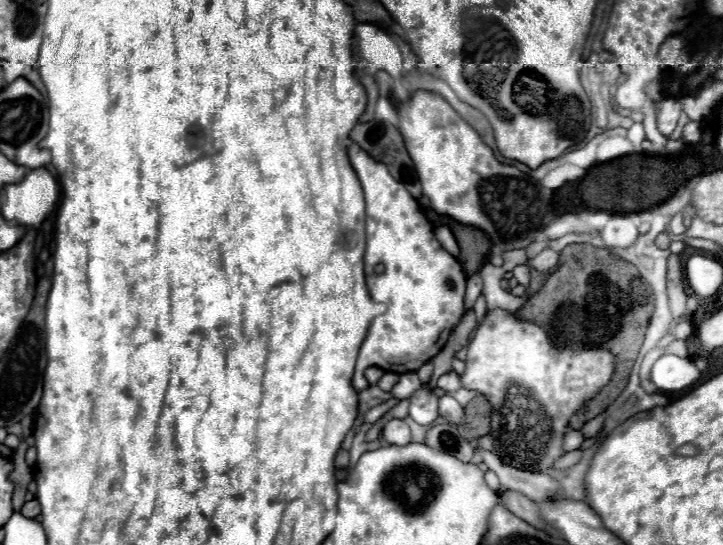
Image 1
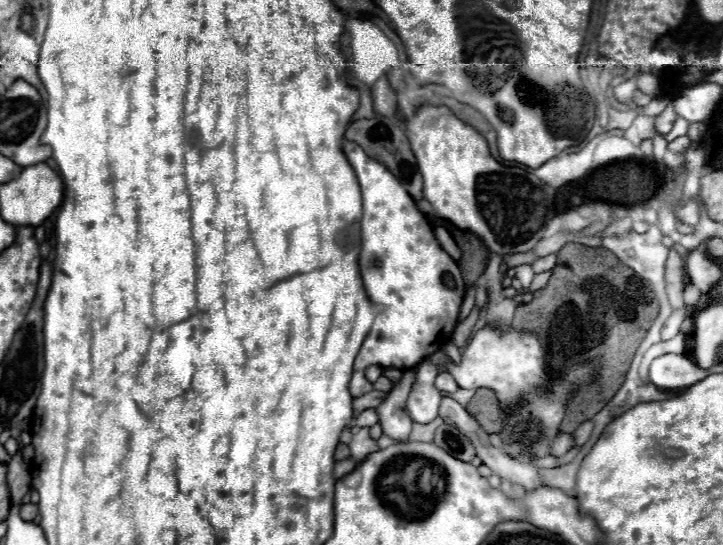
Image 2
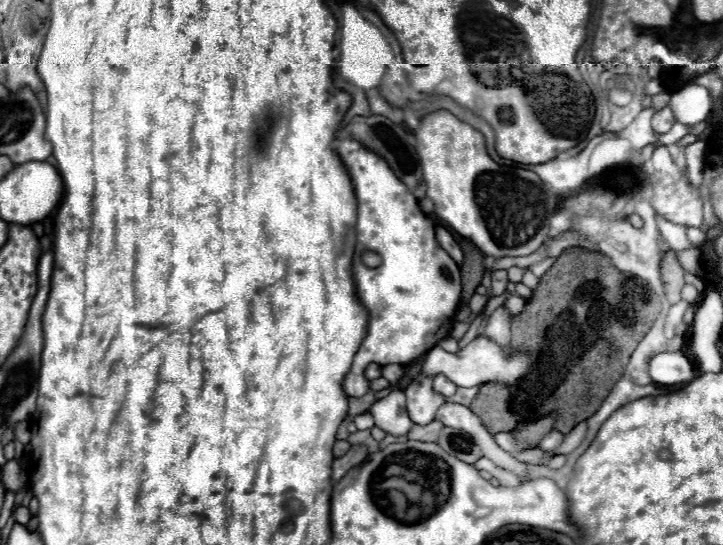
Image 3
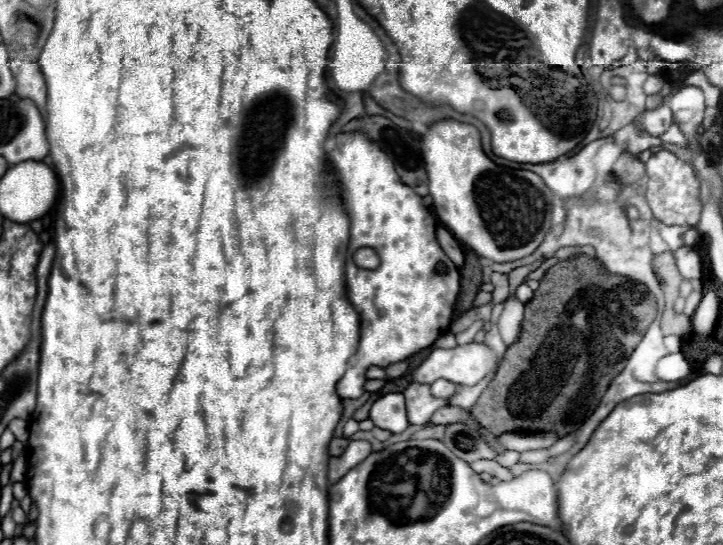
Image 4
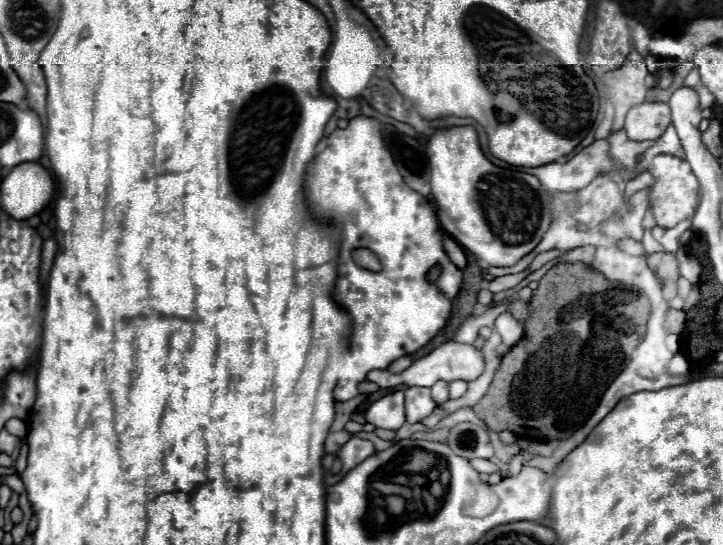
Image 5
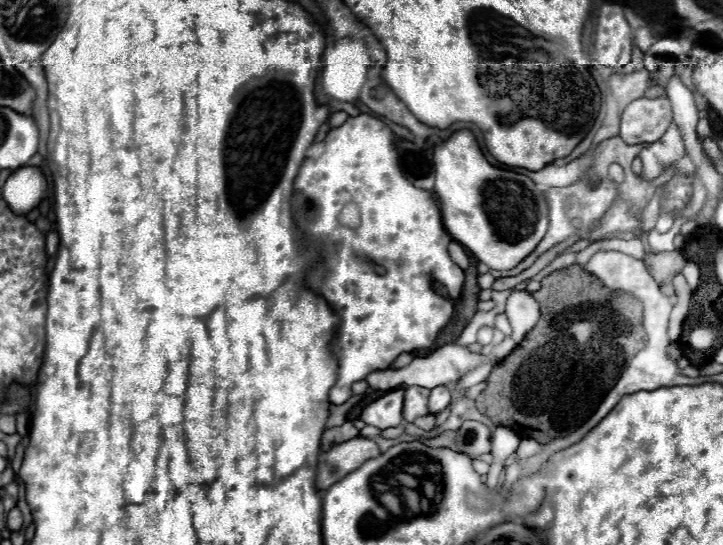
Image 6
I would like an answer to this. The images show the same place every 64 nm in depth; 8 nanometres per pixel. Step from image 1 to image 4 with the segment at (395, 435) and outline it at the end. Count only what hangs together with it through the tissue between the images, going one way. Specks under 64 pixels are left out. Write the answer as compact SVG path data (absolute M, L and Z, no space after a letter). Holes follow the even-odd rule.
M396 392L396 394L386 394L386 396L378 398L372 404L368 418L374 422L374 426L378 426L382 430L390 430L394 434L406 430L408 418L406 418L404 396L400 392Z

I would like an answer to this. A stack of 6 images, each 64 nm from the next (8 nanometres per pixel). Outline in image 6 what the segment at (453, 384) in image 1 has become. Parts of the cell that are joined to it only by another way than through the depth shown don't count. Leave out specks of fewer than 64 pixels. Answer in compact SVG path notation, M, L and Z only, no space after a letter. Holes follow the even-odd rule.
M444 386L432 388L430 398L428 398L428 412L434 414L434 416L438 416L448 404L450 404L450 392Z

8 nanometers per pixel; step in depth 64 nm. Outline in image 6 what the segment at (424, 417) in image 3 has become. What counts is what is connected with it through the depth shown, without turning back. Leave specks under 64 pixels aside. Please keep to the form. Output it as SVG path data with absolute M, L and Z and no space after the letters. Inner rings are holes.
M406 388L404 390L404 408L402 408L402 418L406 422L414 422L418 416L428 414L428 388Z

